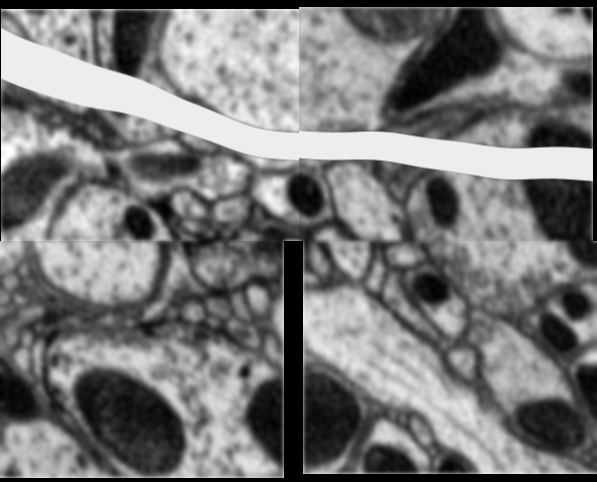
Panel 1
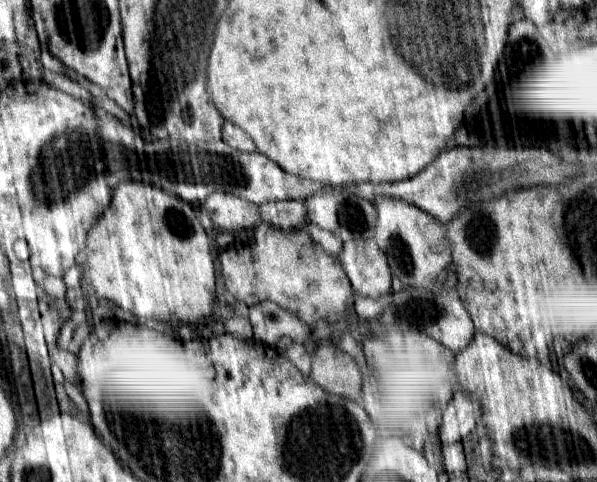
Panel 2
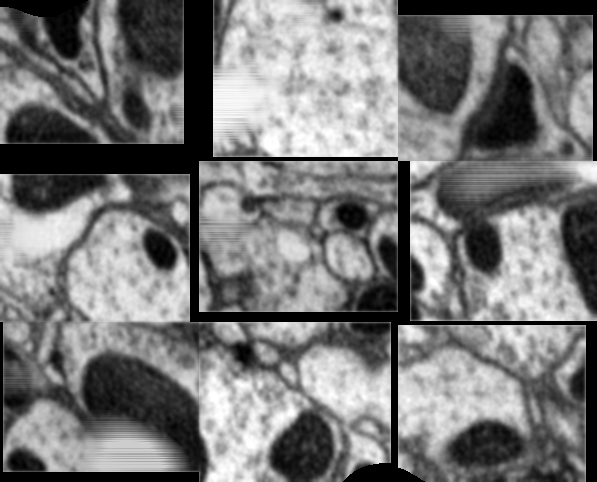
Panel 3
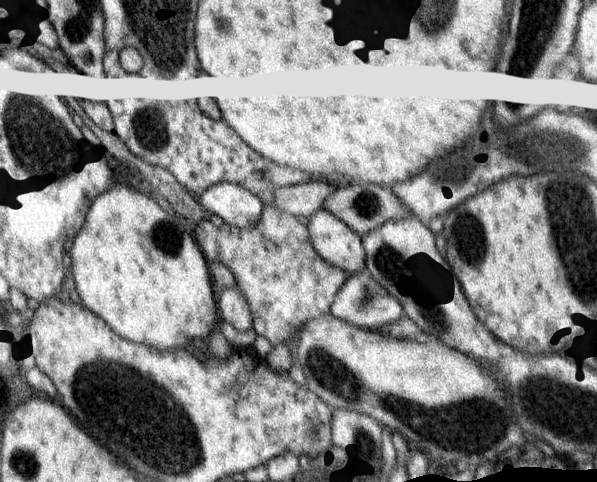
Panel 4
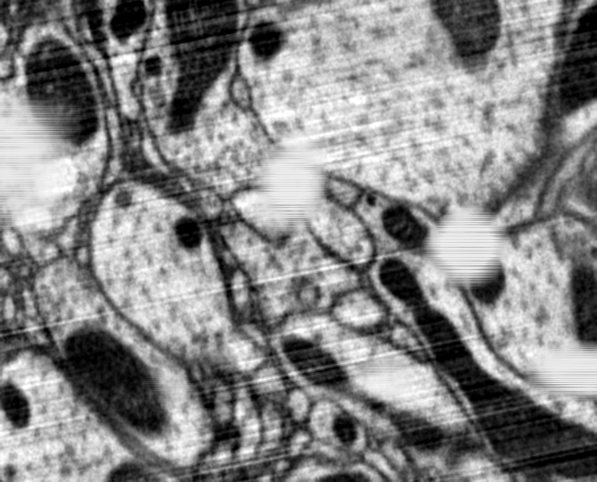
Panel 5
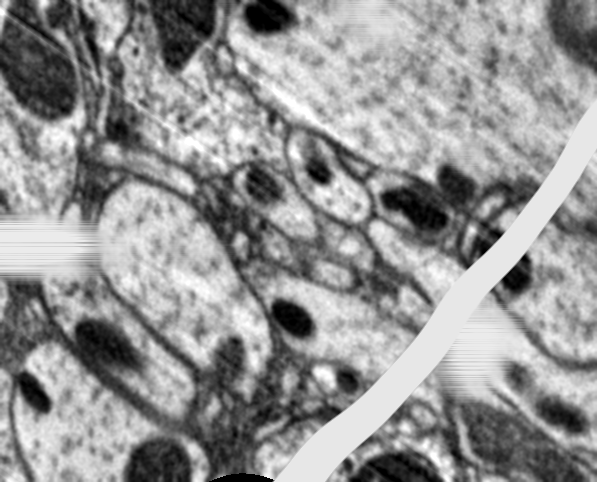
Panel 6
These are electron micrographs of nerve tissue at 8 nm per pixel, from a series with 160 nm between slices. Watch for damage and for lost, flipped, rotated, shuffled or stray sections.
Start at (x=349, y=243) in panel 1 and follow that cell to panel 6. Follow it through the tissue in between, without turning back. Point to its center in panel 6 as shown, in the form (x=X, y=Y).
(x=321, y=178)

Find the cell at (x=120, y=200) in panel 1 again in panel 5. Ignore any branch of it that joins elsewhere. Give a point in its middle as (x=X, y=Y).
(x=152, y=255)

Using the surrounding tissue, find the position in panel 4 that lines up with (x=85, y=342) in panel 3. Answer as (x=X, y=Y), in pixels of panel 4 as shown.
(x=77, y=350)

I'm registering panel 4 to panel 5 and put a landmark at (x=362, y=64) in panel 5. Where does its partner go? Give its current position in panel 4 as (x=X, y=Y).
(x=326, y=33)

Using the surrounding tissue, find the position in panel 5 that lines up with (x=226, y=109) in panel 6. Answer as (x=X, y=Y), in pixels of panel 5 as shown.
(x=240, y=137)

